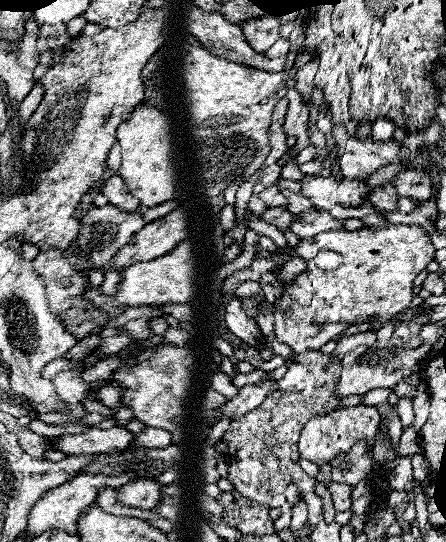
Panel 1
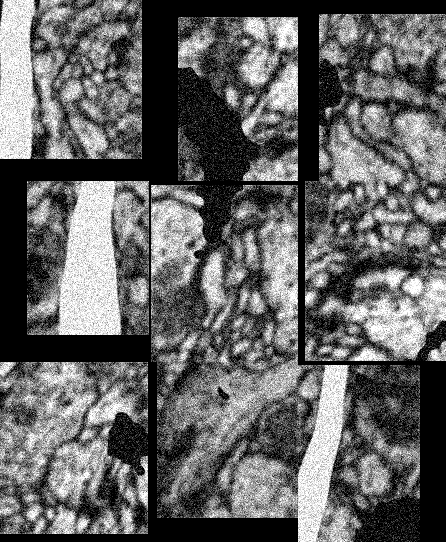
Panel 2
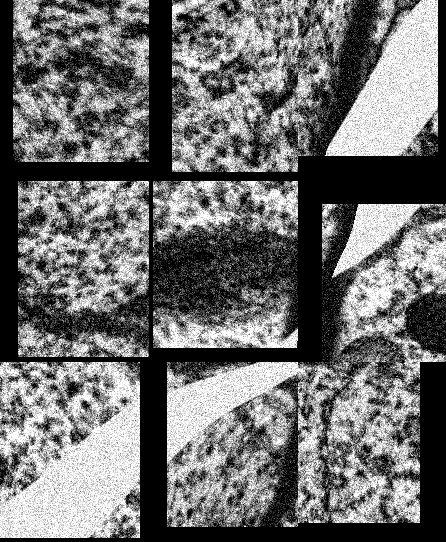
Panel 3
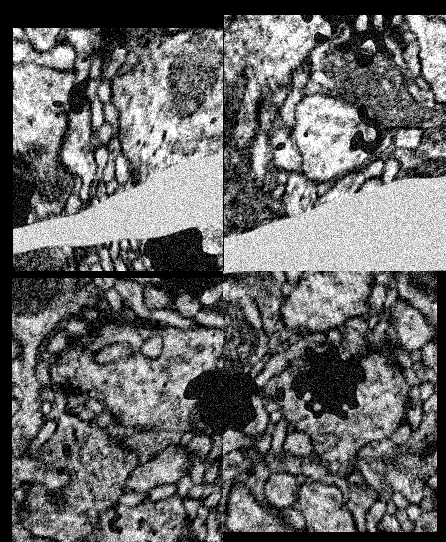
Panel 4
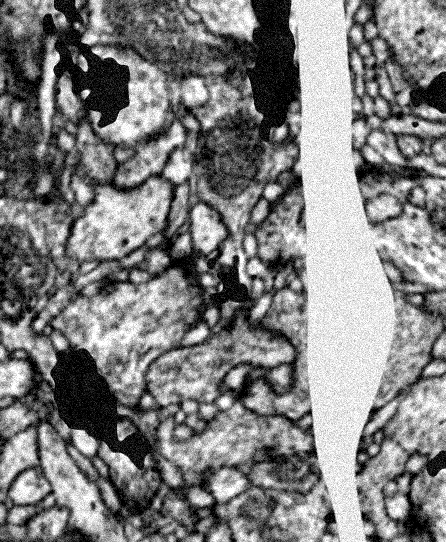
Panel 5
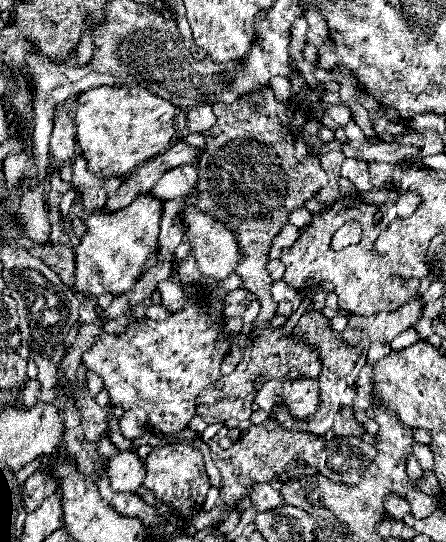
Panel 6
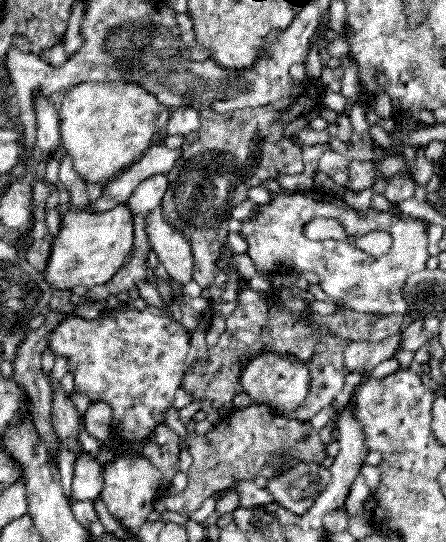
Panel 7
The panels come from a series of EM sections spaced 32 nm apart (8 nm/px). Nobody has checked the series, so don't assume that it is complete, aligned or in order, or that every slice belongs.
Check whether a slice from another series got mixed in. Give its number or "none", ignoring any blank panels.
3

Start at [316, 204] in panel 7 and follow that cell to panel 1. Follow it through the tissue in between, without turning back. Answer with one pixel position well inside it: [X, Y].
[373, 285]

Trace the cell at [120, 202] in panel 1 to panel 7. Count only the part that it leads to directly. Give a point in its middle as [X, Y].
[48, 131]

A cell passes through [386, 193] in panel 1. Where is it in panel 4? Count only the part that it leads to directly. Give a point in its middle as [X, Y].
[188, 305]

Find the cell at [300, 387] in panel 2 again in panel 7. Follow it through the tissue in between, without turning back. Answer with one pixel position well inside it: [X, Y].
[147, 196]

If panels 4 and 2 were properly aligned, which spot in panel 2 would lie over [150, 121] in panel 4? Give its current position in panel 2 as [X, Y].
[291, 274]

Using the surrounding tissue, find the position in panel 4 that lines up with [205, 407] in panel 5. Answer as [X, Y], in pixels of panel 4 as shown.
[411, 505]

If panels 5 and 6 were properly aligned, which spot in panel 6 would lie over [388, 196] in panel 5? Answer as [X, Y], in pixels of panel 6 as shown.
[352, 224]

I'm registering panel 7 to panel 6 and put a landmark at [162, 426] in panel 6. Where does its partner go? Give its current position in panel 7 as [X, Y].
[124, 429]

